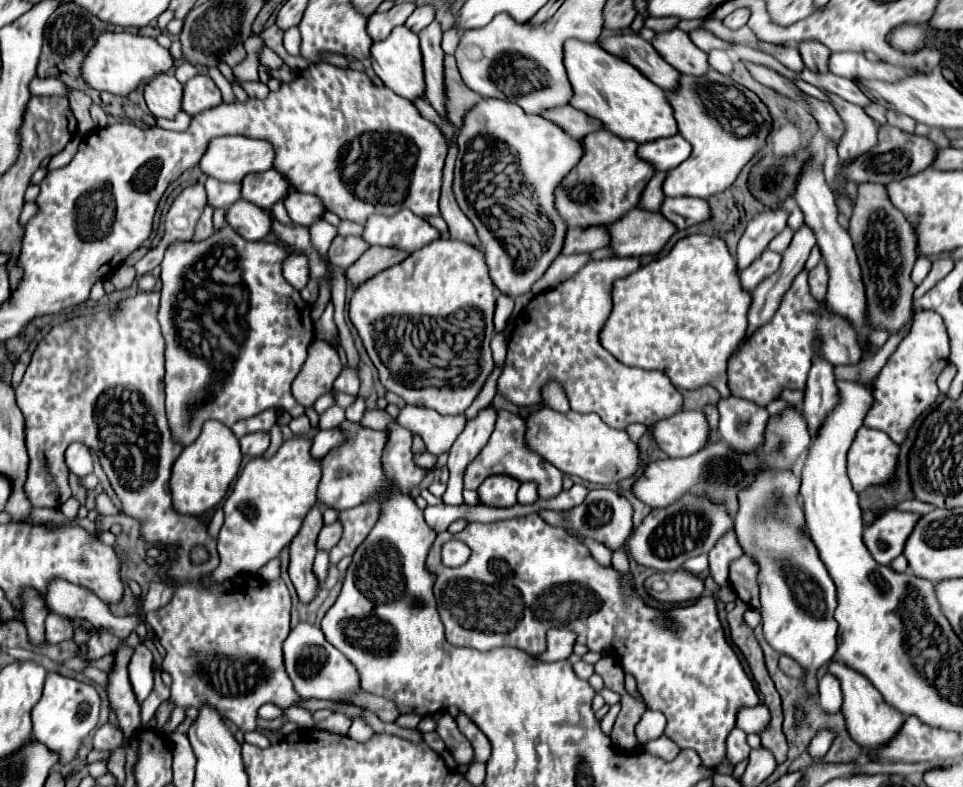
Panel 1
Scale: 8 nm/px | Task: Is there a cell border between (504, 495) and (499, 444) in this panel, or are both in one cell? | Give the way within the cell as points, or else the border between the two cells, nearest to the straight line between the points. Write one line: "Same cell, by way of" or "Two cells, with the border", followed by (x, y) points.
Two cells, with the border (478, 490), (482, 481), (485, 481), (490, 475), (509, 475), (511, 478), (522, 482)

